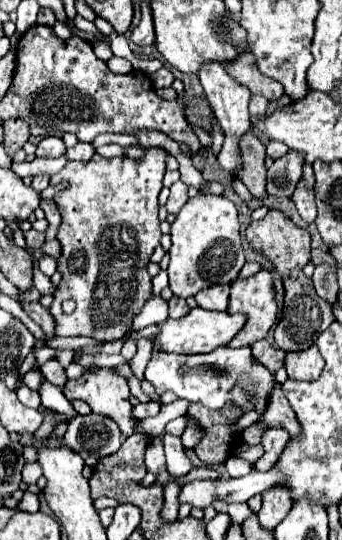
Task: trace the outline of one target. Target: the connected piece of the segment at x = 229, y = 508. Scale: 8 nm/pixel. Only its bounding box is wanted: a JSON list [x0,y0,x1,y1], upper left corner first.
[213,501,253,523]

